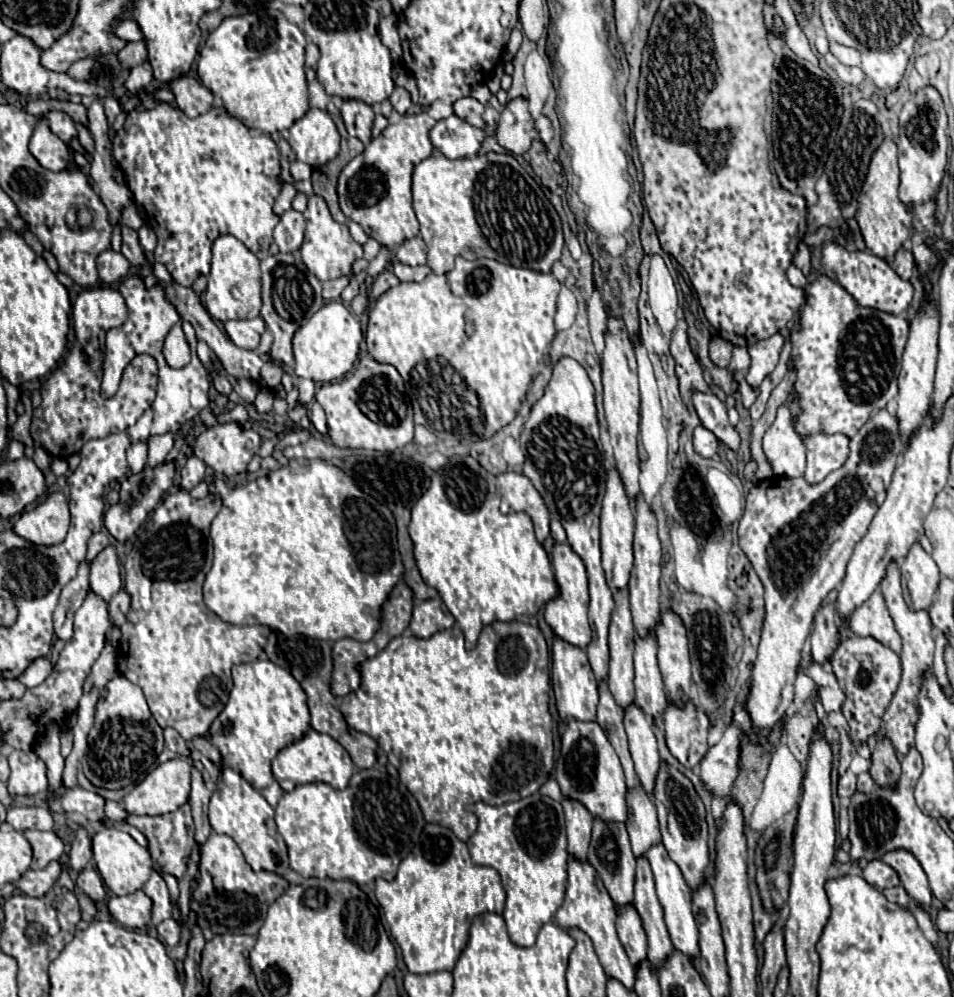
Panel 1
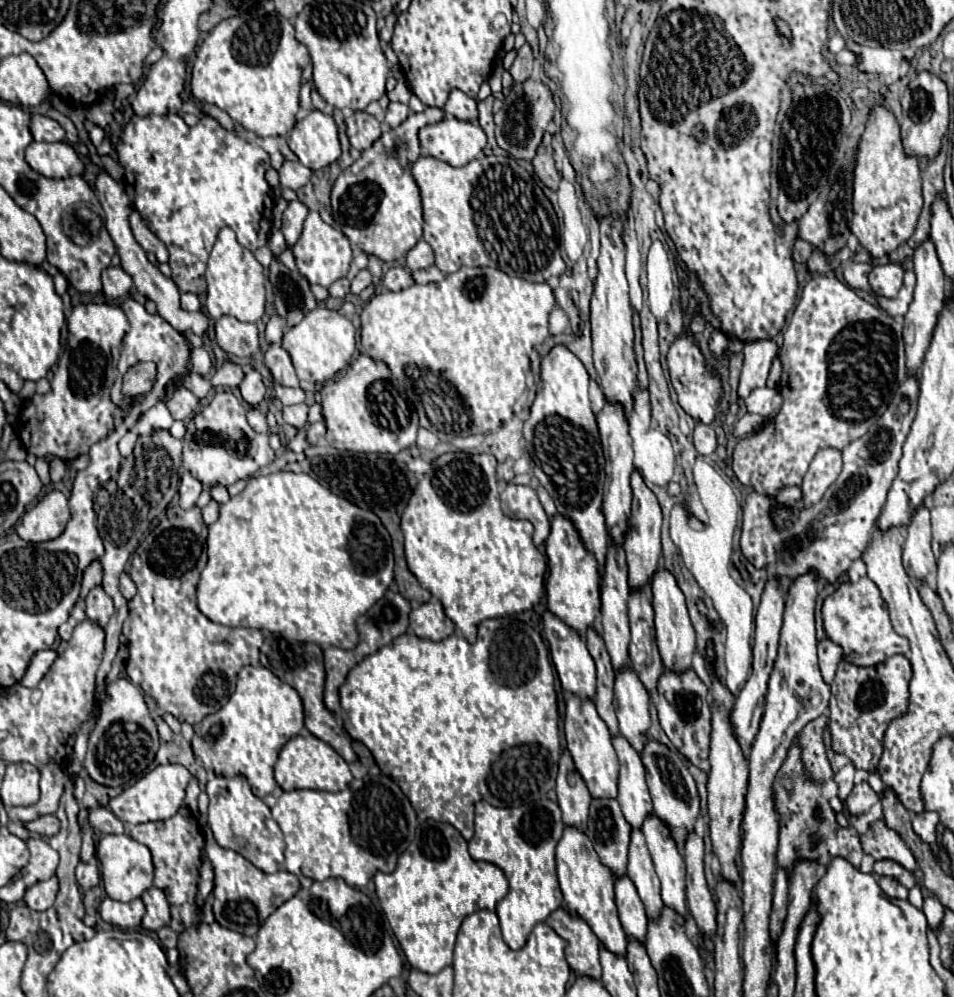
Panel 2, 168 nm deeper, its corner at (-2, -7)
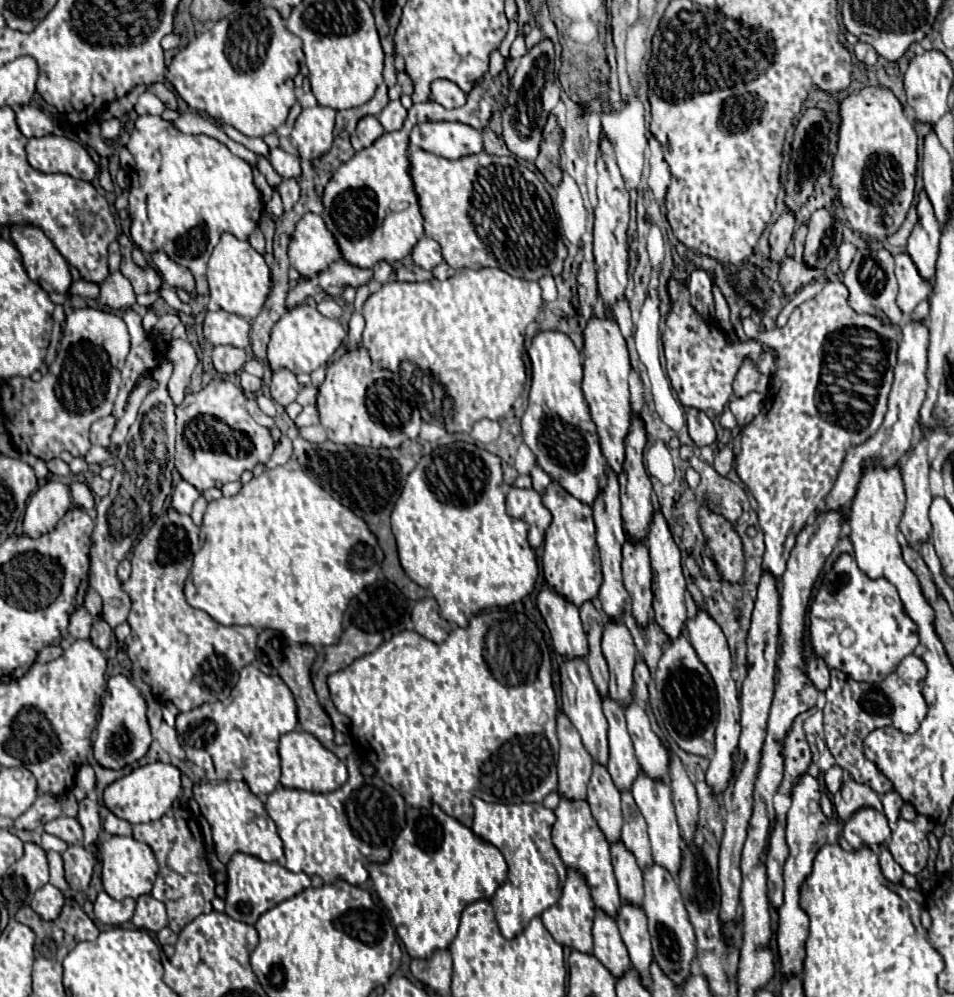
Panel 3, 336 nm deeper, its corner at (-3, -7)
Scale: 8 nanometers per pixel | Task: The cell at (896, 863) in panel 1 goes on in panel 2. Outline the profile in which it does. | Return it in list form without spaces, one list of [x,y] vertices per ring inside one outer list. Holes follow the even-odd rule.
[[[883,821],[873,823],[865,835],[859,835],[859,839],[863,853],[871,855],[873,859],[893,859],[897,863],[903,863],[903,867],[907,867],[909,871],[917,869],[917,861],[911,849],[897,835],[897,831],[889,829]]]

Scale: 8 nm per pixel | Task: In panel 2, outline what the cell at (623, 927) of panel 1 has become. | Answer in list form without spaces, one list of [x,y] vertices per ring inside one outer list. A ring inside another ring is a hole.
[[[615,875],[615,903],[625,933],[635,935],[635,939],[643,939],[643,931],[647,931],[647,913],[629,875]]]

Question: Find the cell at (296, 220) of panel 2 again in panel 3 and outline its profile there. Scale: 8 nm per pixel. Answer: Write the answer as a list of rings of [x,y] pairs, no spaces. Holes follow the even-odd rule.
[[[284,179],[282,185],[278,187],[278,193],[282,197],[284,203],[284,211],[292,211],[292,207],[298,203],[300,199],[300,187],[296,179]]]

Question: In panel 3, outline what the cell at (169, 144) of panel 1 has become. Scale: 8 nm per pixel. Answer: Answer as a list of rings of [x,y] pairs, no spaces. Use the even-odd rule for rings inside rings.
[[[158,115],[138,117],[126,147],[134,157],[128,198],[132,241],[144,252],[162,249],[168,253],[191,271],[196,293],[208,294],[207,263],[220,235],[230,231],[248,241],[264,209],[250,163],[236,157],[218,139],[186,135]]]

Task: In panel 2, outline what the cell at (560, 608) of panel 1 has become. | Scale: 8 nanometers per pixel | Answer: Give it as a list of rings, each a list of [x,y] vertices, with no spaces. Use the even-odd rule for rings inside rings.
[[[555,513],[551,519],[551,535],[545,541],[545,547],[549,567],[549,577],[545,583],[549,611],[579,631],[583,637],[583,631],[593,625],[595,615],[599,613],[599,563],[595,555],[585,547],[571,519],[561,513]]]

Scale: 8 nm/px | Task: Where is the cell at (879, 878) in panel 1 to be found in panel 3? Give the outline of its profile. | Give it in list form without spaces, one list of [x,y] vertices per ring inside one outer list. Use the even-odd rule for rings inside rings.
[[[918,815],[914,821],[898,821],[892,839],[888,841],[888,851],[896,863],[910,875],[918,875],[928,861],[928,839],[926,833],[932,829],[932,821],[924,815]]]

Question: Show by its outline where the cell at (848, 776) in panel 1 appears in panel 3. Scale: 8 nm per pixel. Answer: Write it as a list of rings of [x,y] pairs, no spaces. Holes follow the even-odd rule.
[[[834,765],[832,769],[828,769],[824,773],[824,783],[826,783],[828,793],[834,795],[836,791],[840,791],[840,787],[842,787],[842,769],[838,765]]]

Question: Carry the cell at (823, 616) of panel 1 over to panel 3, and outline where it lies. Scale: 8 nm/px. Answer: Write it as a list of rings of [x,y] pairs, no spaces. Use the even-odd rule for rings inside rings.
[[[808,655],[806,657],[806,663],[808,663],[808,675],[810,679],[814,681],[814,685],[820,689],[820,691],[826,691],[828,689],[828,683],[830,683],[830,669],[828,665],[824,663],[824,659],[816,659],[816,655]]]

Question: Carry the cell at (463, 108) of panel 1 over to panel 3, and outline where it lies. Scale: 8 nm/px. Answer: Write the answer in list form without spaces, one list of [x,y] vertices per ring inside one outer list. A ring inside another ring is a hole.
[[[438,79],[432,83],[430,89],[432,89],[432,99],[446,109],[462,107],[466,103],[466,93],[460,91],[460,87],[456,87],[456,83],[452,83],[452,81]]]

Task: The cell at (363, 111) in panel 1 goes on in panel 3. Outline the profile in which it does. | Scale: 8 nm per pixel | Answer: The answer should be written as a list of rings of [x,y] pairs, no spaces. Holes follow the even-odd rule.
[[[366,115],[364,119],[358,121],[356,135],[361,147],[370,147],[382,133],[384,133],[384,127],[380,125],[380,121],[376,117]]]

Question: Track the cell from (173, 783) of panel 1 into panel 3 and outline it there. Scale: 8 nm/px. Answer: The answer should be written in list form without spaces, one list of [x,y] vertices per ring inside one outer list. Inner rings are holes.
[[[160,761],[150,763],[150,765],[134,769],[130,775],[108,785],[104,789],[104,803],[116,817],[120,817],[132,825],[156,821],[162,815],[166,815],[168,809],[174,805],[174,801],[180,797],[180,793],[182,793],[180,783],[182,783],[182,773],[178,767],[160,763]]]

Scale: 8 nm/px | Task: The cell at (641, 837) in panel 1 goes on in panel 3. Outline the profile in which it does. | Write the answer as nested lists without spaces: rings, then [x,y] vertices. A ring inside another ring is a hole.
[[[604,699],[602,707],[604,707],[604,715],[608,719],[608,725],[610,725],[610,729],[608,729],[608,745],[610,745],[608,773],[612,775],[612,781],[620,789],[620,793],[632,791],[632,783],[640,775],[640,765],[636,761],[634,745],[628,735],[624,711],[612,699]]]

